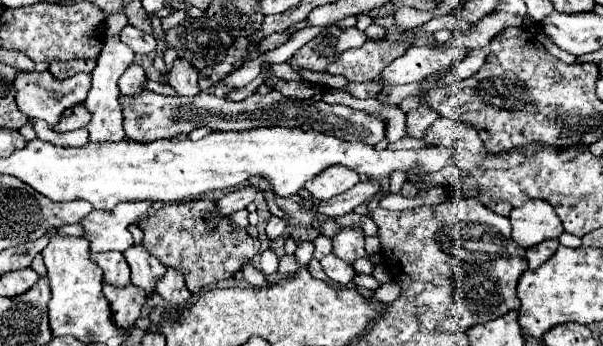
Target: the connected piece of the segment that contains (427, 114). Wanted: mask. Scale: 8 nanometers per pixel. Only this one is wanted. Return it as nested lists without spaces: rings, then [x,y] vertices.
[[[421,106],[417,110],[411,110],[407,114],[407,136],[421,138],[423,132],[439,118],[439,114],[427,106]]]

